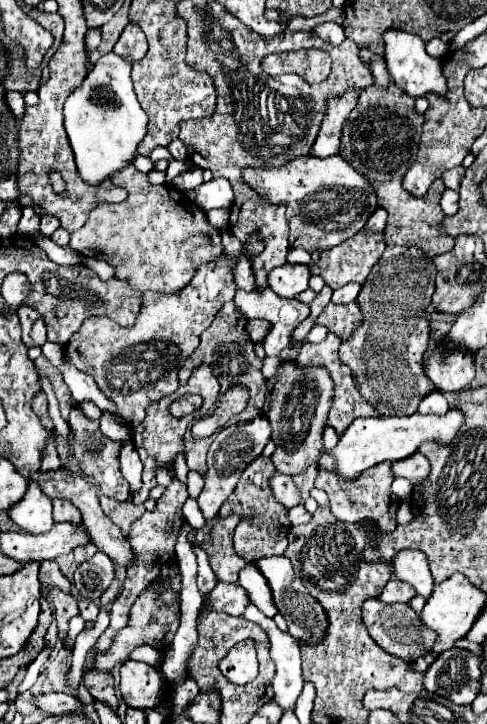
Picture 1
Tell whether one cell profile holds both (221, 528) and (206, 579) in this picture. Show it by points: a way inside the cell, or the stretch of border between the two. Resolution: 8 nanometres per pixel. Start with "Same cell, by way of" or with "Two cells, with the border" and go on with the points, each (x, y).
Two cells, with the border (196, 531), (199, 545), (208, 555), (210, 566), (218, 581)

